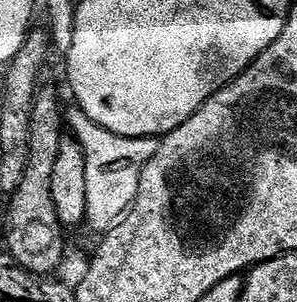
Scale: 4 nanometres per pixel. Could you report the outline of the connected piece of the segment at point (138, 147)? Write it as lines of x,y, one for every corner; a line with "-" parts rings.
78,109
66,112
65,123
85,153
85,185
89,193
87,223
98,233
106,233
135,204
141,173
153,153
157,153
159,143
155,139
134,139
109,133
109,129
97,125
84,111

